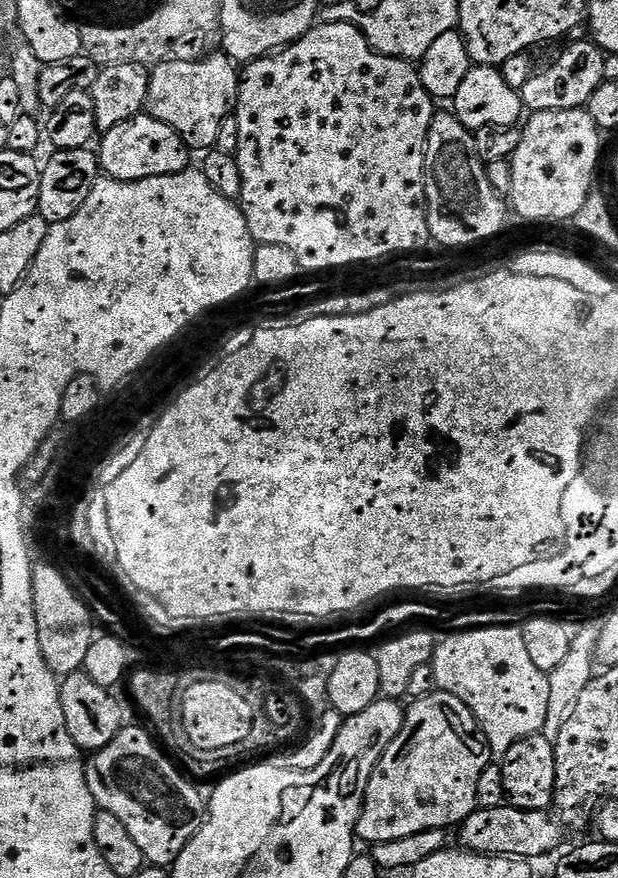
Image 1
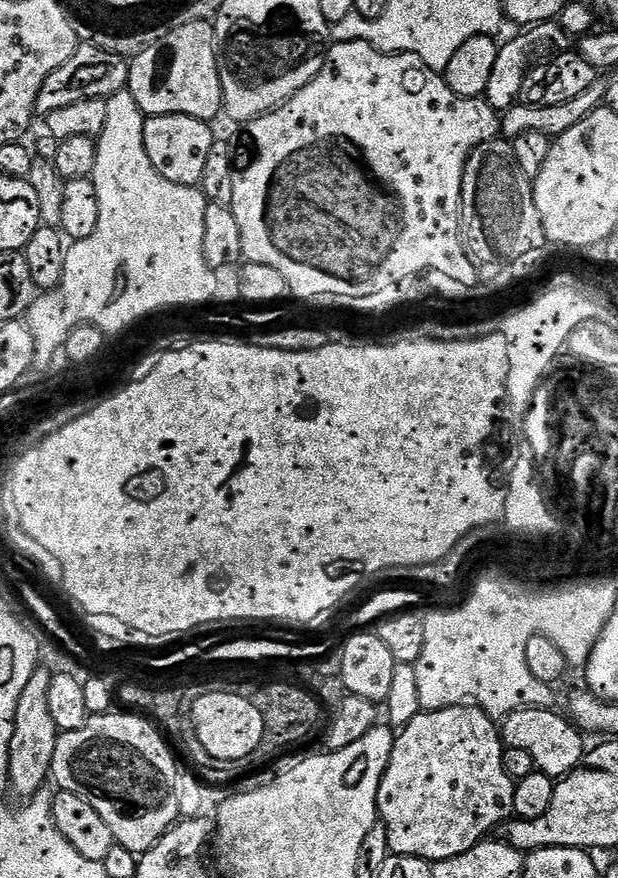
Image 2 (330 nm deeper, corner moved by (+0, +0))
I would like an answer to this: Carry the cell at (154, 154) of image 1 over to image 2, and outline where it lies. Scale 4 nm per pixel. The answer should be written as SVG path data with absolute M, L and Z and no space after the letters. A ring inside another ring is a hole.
M162 114L149 116L144 121L142 142L146 142L146 154L150 163L166 182L182 186L199 185L202 169L206 166L206 157L216 145L217 133L212 133L213 125L206 120L190 118L186 114Z

